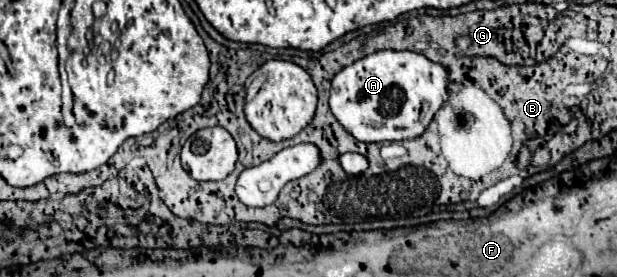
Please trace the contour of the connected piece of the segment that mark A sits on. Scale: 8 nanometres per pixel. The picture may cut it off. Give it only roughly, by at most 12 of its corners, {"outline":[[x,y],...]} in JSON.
{"outline":[[382,50],[334,76],[330,110],[360,142],[406,140],[446,100],[424,54]]}

